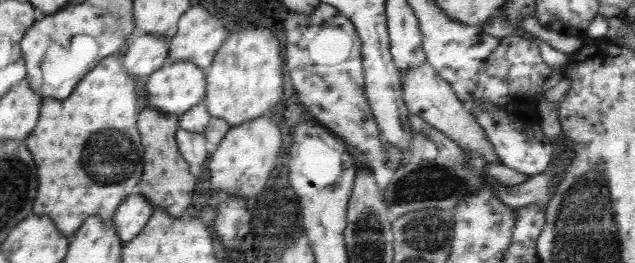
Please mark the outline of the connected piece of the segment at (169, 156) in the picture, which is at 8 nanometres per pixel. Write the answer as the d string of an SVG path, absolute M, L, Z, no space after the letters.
M147 106L137 114L137 128L144 146L144 166L138 193L151 207L165 210L171 218L181 218L185 209L192 204L198 176L178 150L175 136L178 116L163 114L157 108Z

